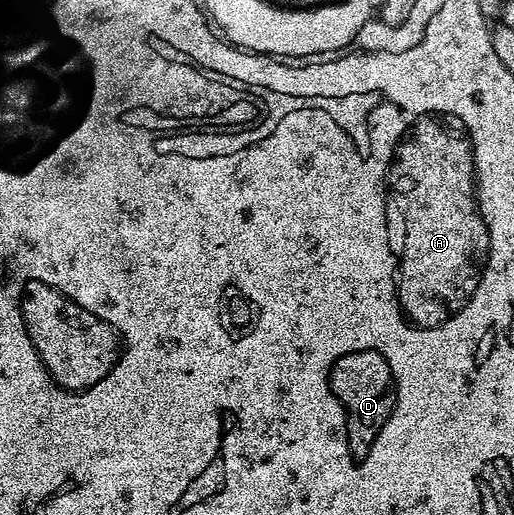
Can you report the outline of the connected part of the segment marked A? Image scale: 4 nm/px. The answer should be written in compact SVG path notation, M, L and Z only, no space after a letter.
M450 115L421 117L411 126L407 136L400 141L395 149L395 157L391 161L391 168L387 171L387 226L389 227L389 239L397 250L399 306L403 309L407 320L418 325L420 329L434 329L437 325L450 322L456 313L460 313L471 302L471 296L475 294L479 280L483 278L483 267L487 264L487 252L491 248L489 247L489 231L485 227L477 204L476 177L477 149L473 144L472 134L460 117Z

